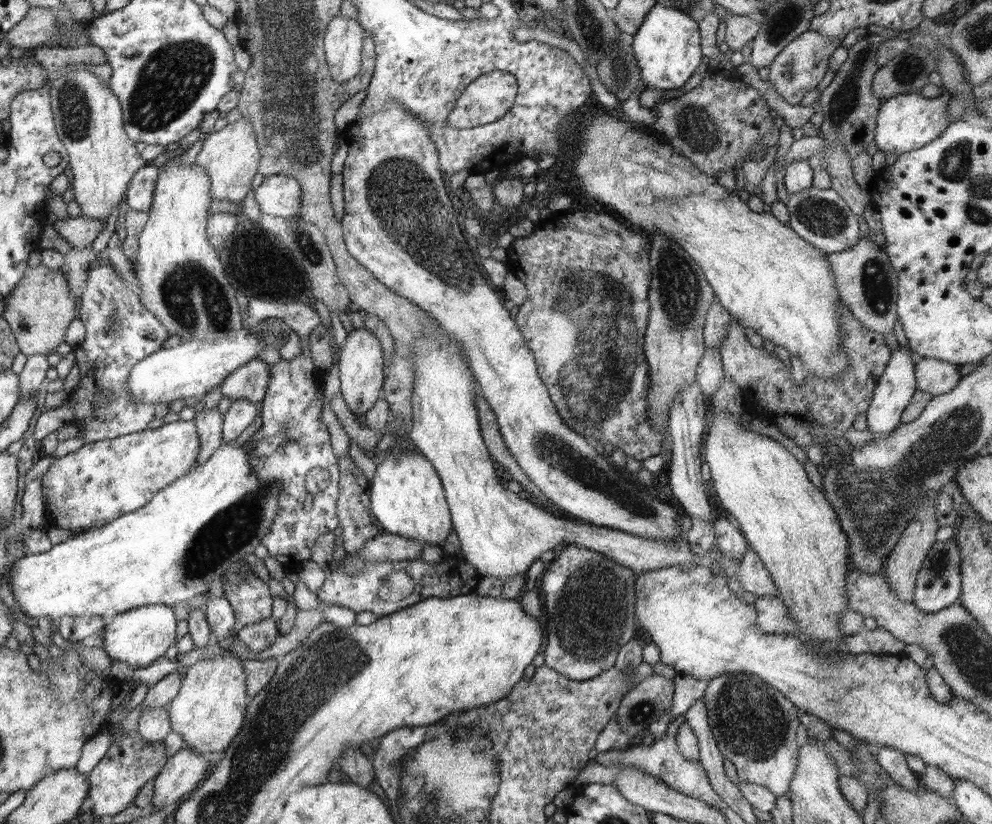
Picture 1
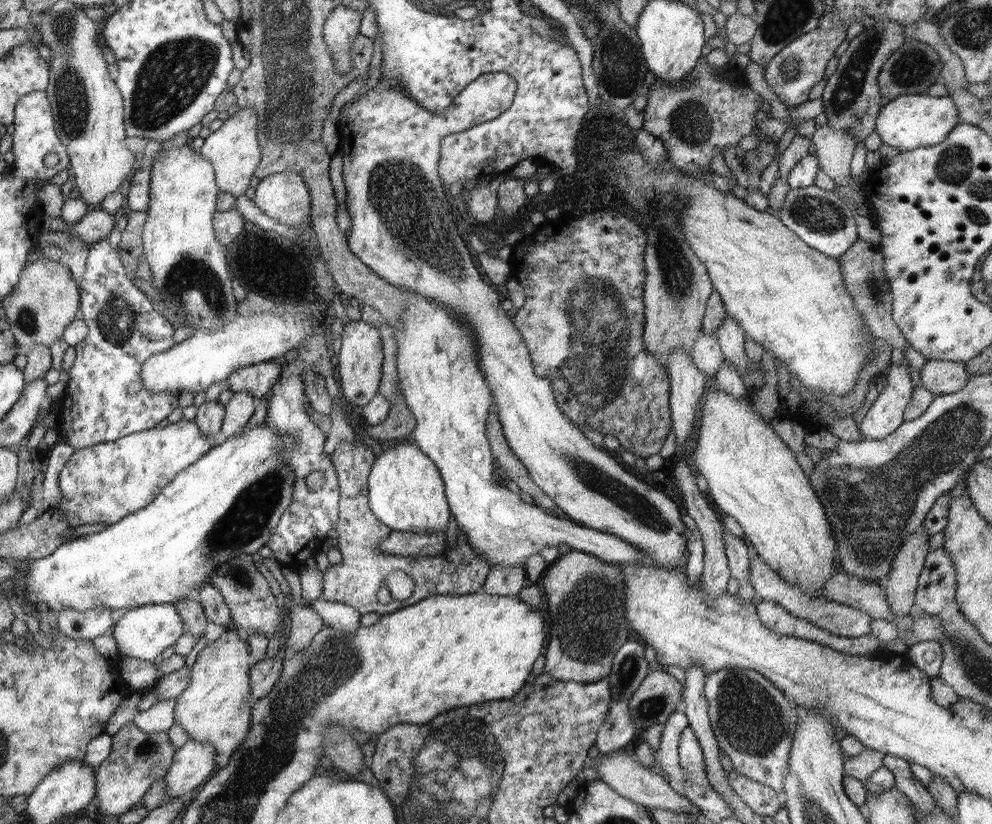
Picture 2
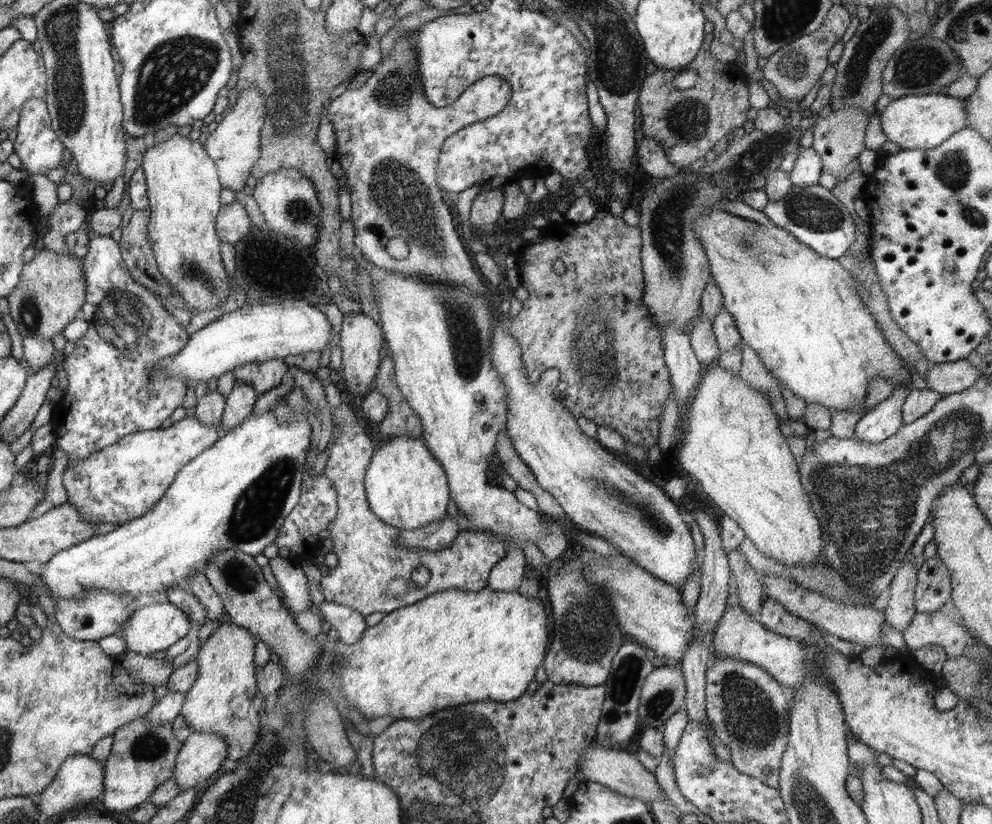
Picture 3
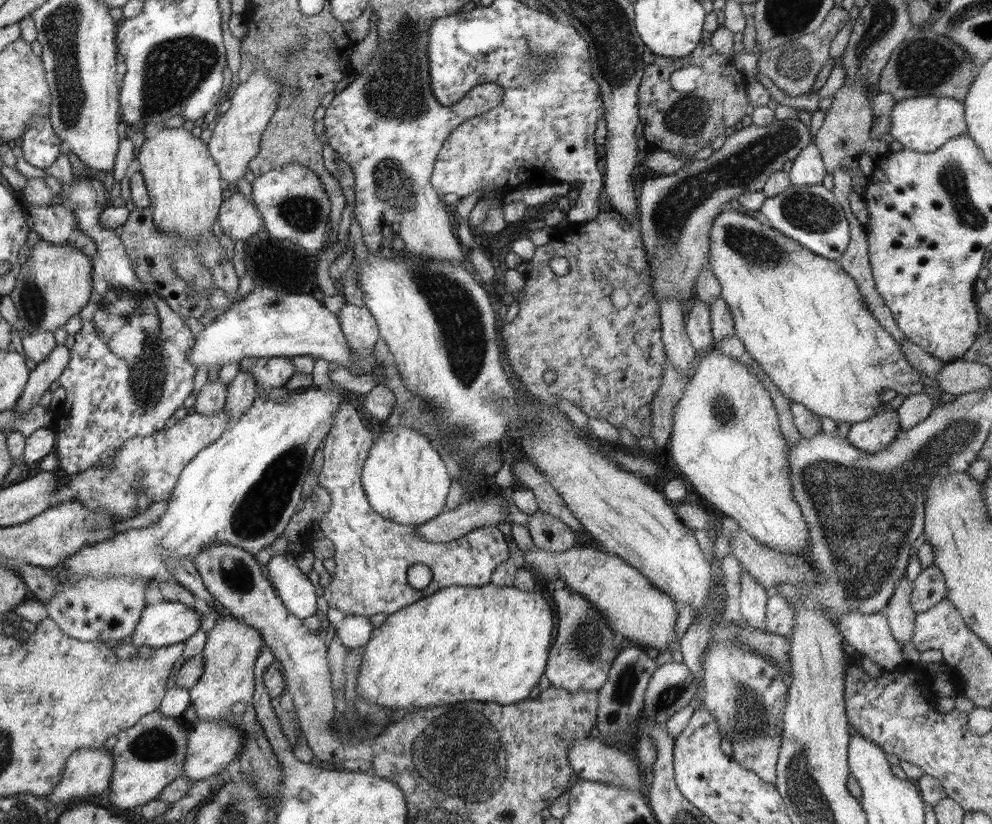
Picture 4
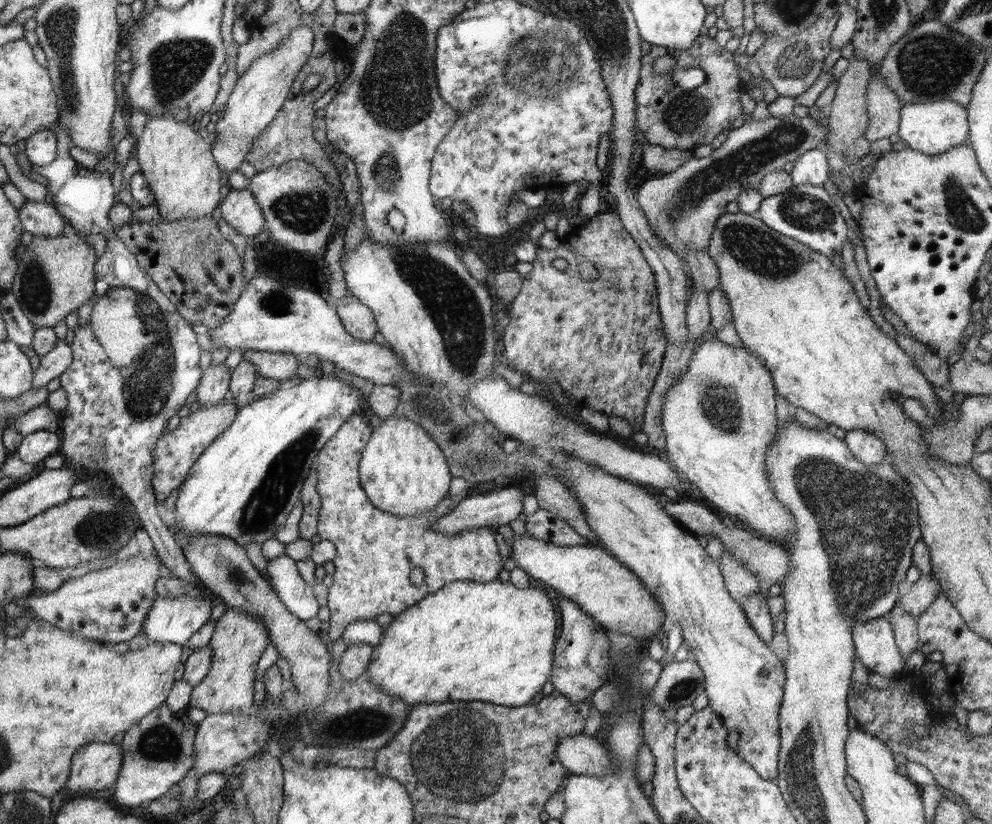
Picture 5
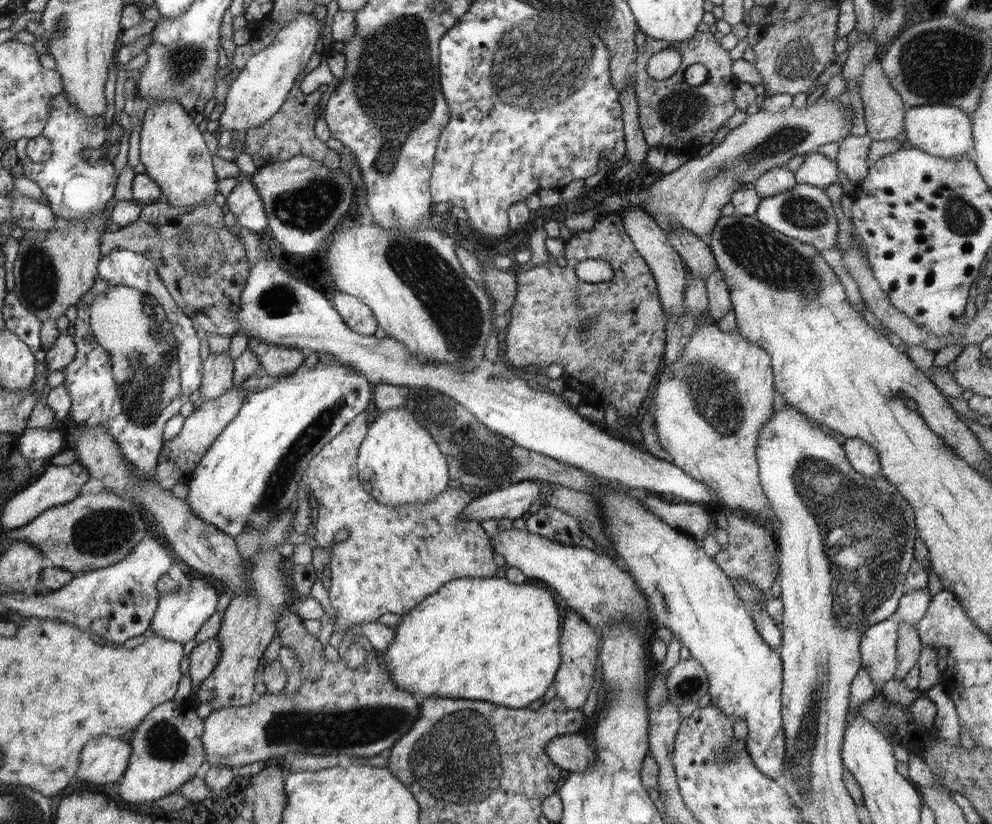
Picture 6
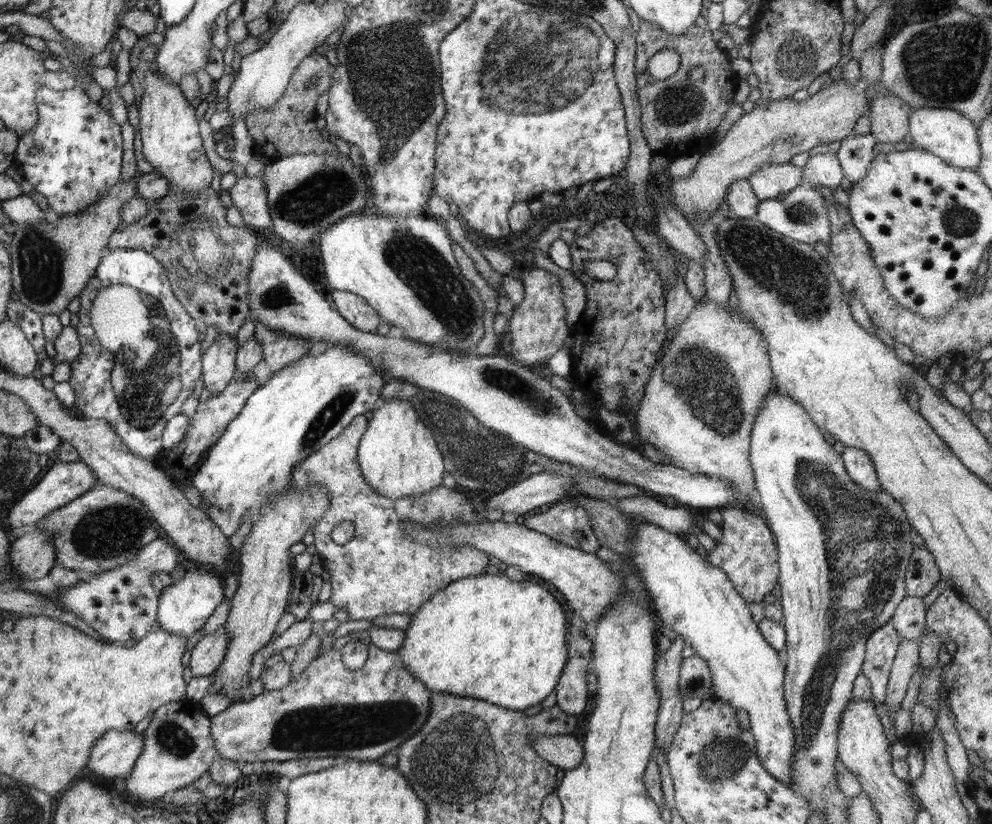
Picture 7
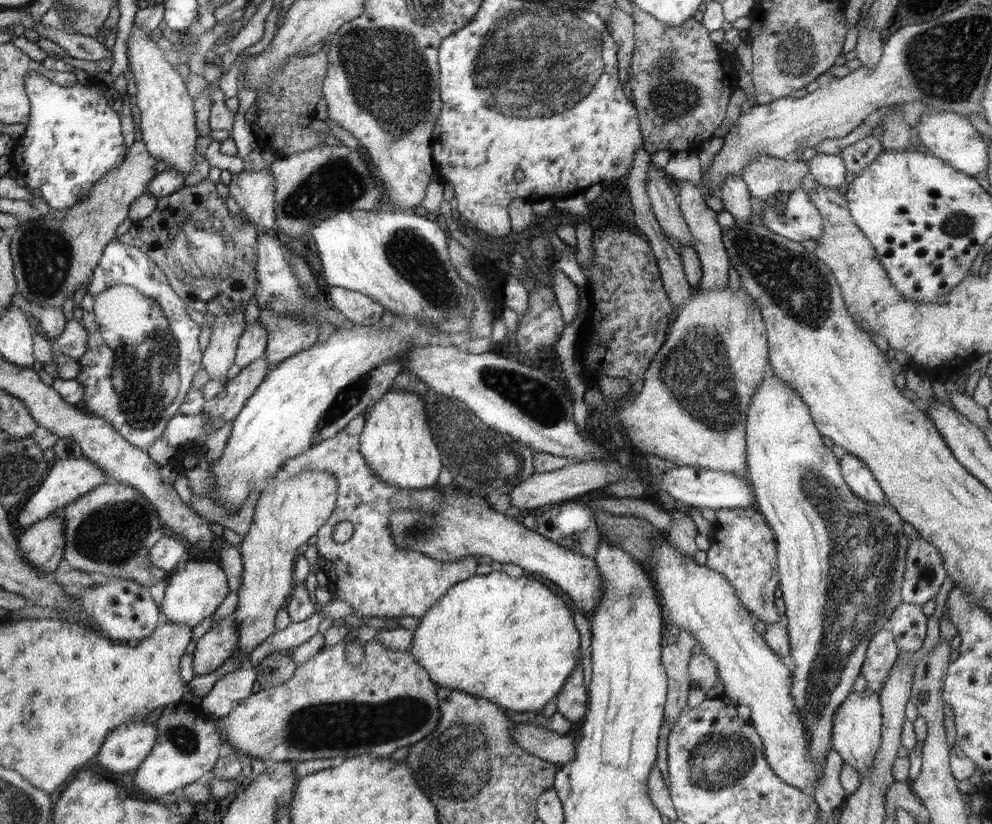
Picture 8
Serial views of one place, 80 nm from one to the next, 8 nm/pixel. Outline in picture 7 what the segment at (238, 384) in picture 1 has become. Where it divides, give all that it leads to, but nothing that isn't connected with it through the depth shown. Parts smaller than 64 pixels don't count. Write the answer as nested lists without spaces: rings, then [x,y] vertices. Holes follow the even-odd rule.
[[[256,323],[254,337],[263,344],[263,360],[270,367],[272,373],[276,373],[294,363],[307,357],[310,348],[313,346],[310,341],[284,335],[279,330],[271,330],[267,326]]]

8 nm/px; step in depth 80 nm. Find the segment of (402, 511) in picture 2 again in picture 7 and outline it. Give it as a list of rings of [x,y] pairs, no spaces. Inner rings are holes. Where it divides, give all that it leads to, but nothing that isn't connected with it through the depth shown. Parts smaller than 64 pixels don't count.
[[[391,401],[374,410],[372,421],[368,425],[368,434],[363,434],[359,442],[358,461],[363,468],[364,479],[388,499],[412,497],[439,489],[444,473],[447,472],[444,458],[432,431],[418,417],[409,401]]]

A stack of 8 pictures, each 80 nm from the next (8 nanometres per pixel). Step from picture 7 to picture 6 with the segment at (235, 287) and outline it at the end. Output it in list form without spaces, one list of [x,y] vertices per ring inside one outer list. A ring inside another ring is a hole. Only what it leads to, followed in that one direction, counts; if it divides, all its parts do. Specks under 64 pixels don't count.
[[[161,199],[156,203],[145,204],[140,216],[132,224],[112,228],[101,234],[102,254],[116,247],[147,254],[159,271],[163,283],[168,286],[168,290],[172,290],[172,298],[180,310],[188,318],[195,319],[205,334],[230,338],[236,335],[242,309],[242,292],[251,270],[244,244],[240,237],[226,230],[224,212],[217,203],[171,206]]]

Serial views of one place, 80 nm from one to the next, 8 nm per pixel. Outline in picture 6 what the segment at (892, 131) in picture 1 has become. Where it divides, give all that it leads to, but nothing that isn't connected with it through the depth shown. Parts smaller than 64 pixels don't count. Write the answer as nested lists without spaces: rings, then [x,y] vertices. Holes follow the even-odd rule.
[[[952,105],[906,106],[904,134],[912,147],[950,160],[970,159],[974,147],[972,121],[967,112]]]

